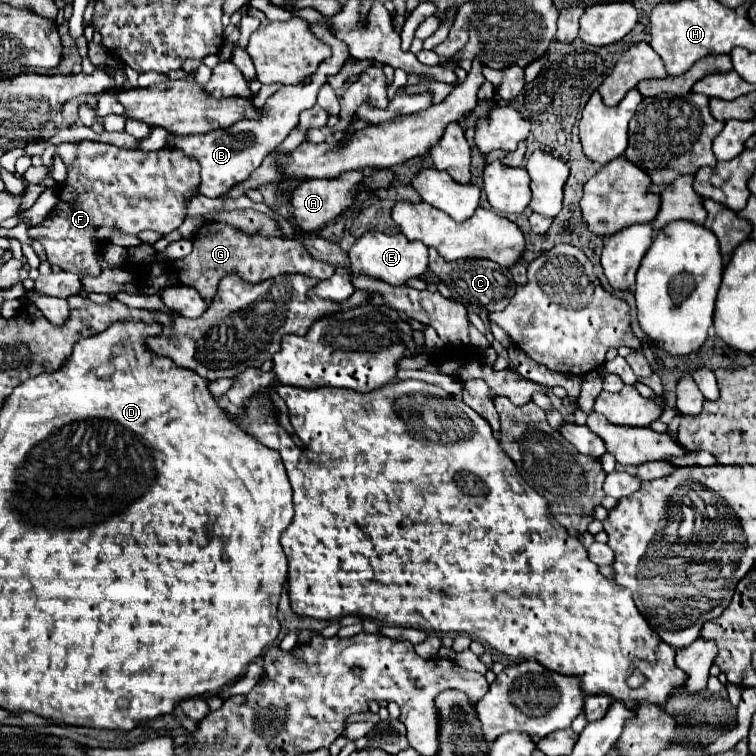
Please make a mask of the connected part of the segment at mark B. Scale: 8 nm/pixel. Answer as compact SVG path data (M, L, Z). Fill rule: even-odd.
M311 23L309 25L313 35L323 41L325 45L331 47L333 57L323 61L317 69L317 73L311 77L311 83L307 85L293 85L293 87L281 87L275 95L269 97L269 101L263 105L263 109L273 109L273 113L261 115L259 119L241 119L235 125L227 127L227 129L217 129L217 131L209 131L205 135L189 135L189 137L177 137L177 135L169 135L169 145L181 149L185 155L195 157L201 165L201 185L199 185L199 193L205 197L221 197L227 191L231 191L237 183L245 181L259 165L261 161L273 153L273 149L277 149L281 145L281 141L291 133L291 129L299 123L299 113L303 109L309 109L315 105L315 97L321 85L327 83L327 77L333 77L339 73L339 69L351 59L351 53L347 49L347 45L337 39L331 33L331 25L327 23Z

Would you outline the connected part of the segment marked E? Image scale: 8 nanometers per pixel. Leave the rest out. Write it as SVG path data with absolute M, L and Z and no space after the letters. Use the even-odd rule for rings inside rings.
M369 231L361 239L355 241L355 245L349 251L351 259L351 271L381 277L381 281L389 285L403 285L407 279L423 277L429 271L429 249L421 241L409 241L405 235L385 235Z

